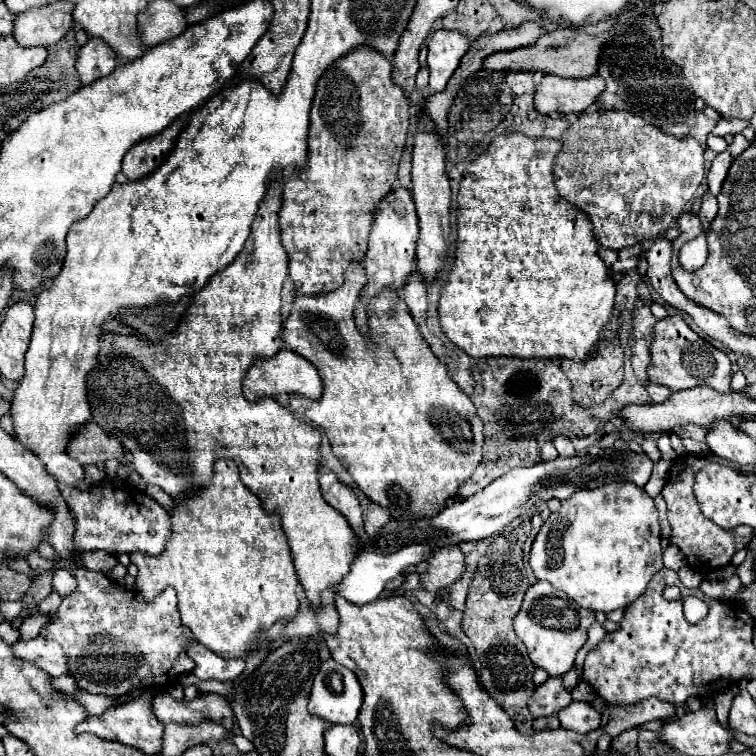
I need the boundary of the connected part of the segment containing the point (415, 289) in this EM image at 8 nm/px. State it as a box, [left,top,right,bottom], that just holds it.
[400,272,426,326]

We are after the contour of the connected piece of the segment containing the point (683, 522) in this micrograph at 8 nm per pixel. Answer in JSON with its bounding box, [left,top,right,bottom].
[660,454,754,572]

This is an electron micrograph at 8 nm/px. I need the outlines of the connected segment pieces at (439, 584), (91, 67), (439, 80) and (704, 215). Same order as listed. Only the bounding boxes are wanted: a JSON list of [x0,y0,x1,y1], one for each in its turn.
[[420,546,466,590],[76,38,116,86],[428,30,470,92],[698,192,718,230]]

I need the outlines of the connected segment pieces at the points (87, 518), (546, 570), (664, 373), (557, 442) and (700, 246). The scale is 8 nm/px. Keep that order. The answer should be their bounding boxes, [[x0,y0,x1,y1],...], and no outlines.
[[60,482,172,556],[530,484,664,612],[648,316,732,392],[554,434,576,456],[679,234,707,271]]

